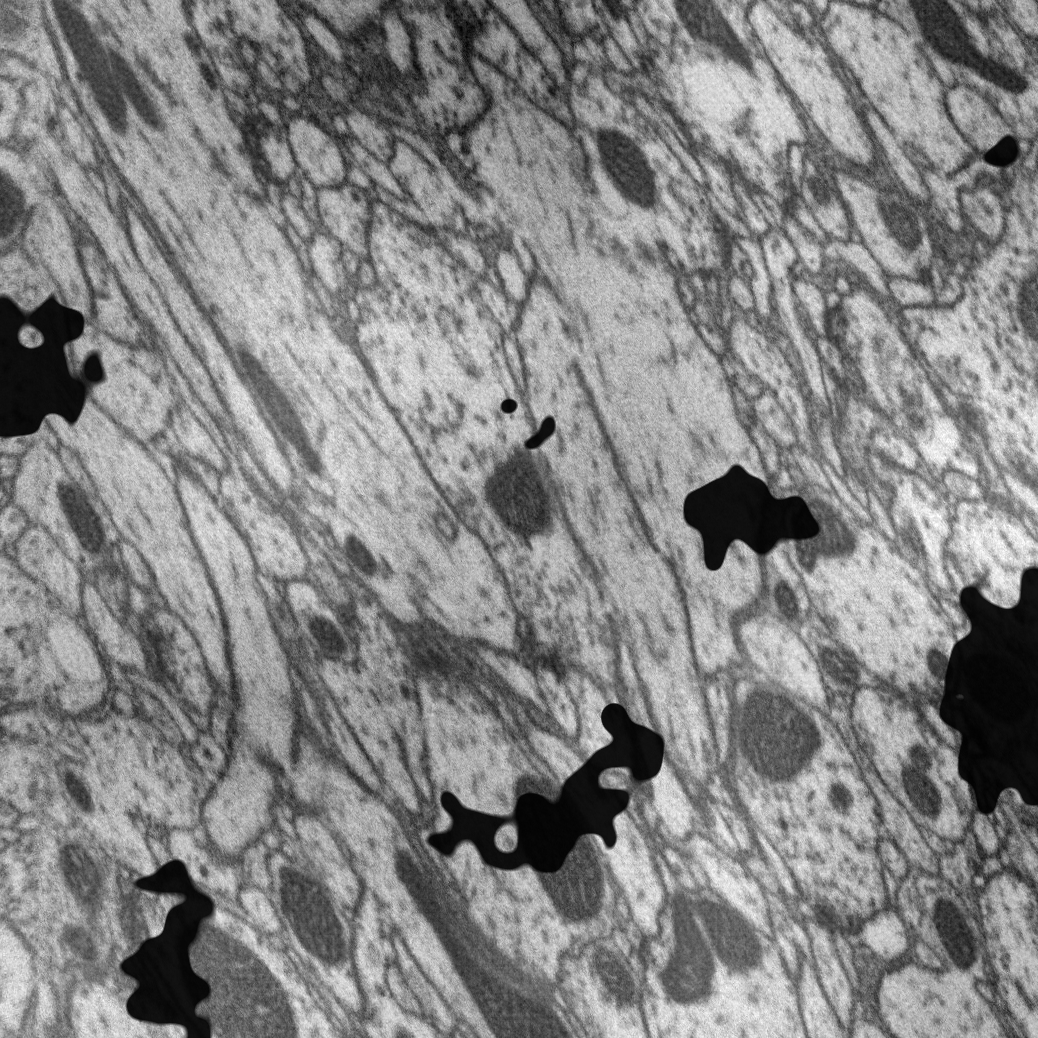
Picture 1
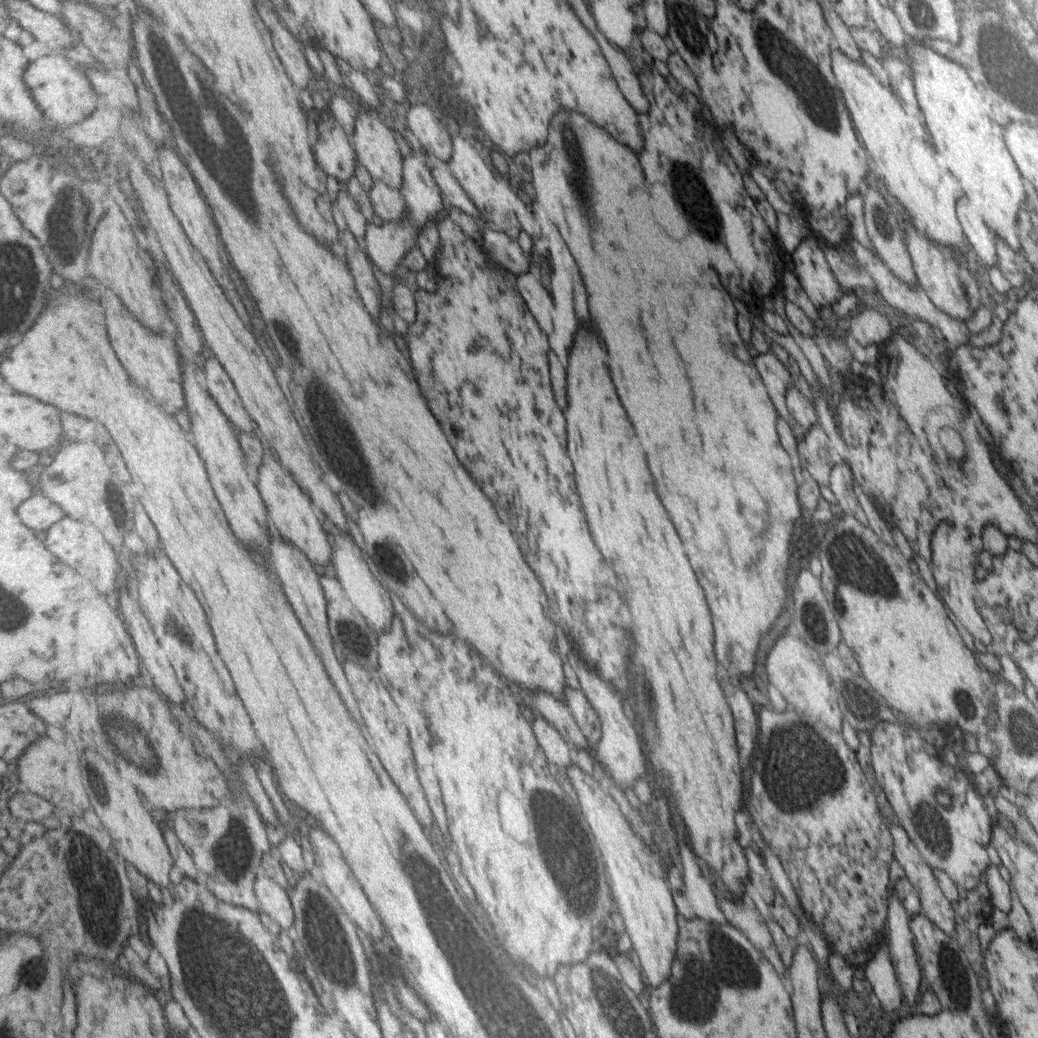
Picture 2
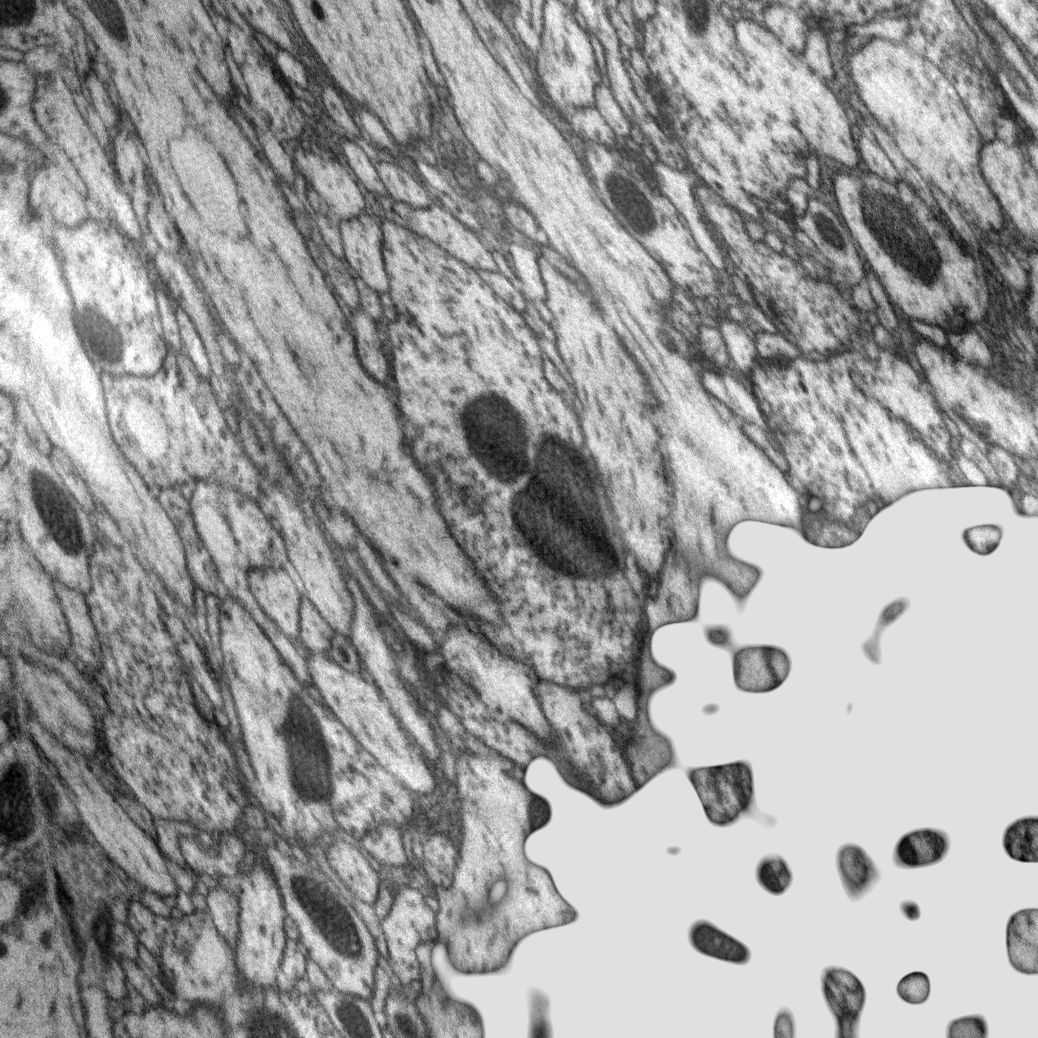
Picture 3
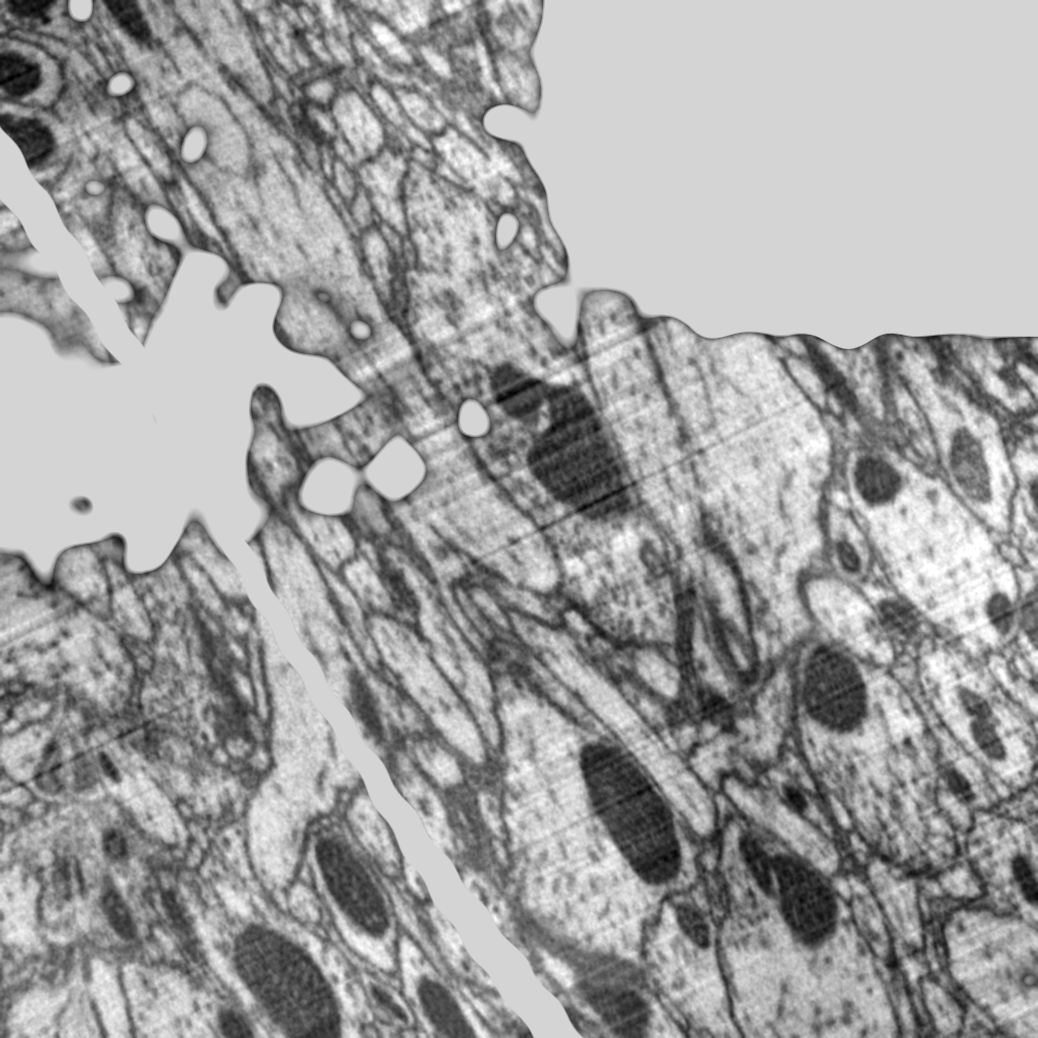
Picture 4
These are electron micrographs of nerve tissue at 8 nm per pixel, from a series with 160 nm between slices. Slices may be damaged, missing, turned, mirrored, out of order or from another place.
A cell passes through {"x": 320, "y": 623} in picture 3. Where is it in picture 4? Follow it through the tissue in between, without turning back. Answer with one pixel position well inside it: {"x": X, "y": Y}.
{"x": 365, "y": 580}

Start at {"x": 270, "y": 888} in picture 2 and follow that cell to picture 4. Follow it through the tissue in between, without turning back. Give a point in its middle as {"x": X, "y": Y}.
{"x": 304, "y": 903}

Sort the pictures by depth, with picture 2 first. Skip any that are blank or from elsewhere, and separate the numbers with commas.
2, 1, 4, 3

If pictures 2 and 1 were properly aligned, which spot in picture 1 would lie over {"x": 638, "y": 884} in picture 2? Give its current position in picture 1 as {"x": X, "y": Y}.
{"x": 617, "y": 851}

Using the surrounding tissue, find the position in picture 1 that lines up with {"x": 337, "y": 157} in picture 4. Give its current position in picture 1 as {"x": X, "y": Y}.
{"x": 305, "y": 198}

